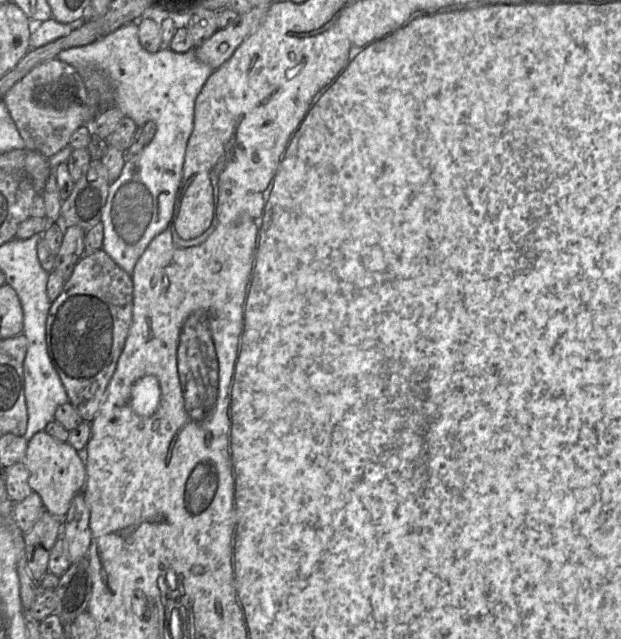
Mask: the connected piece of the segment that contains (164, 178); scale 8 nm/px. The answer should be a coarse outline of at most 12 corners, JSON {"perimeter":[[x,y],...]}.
{"perimeter":[[138,21],[57,58],[102,72],[112,104],[153,139],[126,160],[100,220],[132,276],[172,218],[214,70]]}

